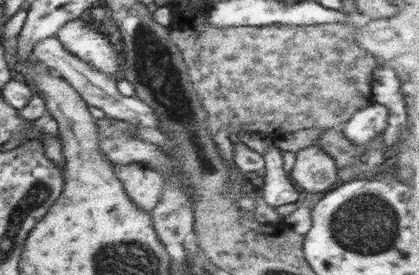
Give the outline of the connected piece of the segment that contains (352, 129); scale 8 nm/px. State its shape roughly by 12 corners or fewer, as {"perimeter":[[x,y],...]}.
{"perimeter":[[373,102],[340,129],[354,144],[368,144],[387,129],[389,108]]}

